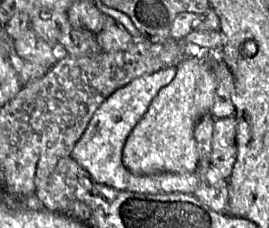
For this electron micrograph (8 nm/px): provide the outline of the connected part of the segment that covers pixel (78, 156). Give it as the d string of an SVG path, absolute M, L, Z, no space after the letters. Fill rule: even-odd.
M178 65L162 69L156 73L138 77L116 90L94 112L86 130L75 143L70 154L93 179L117 190L142 193L184 193L193 194L198 177L195 173L160 172L148 175L136 175L130 172L122 162L125 142L133 128L141 120L158 92L175 77Z

